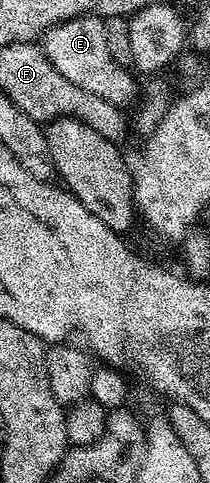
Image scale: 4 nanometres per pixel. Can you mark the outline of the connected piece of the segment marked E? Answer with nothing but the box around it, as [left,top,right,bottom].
[40,16,140,106]

